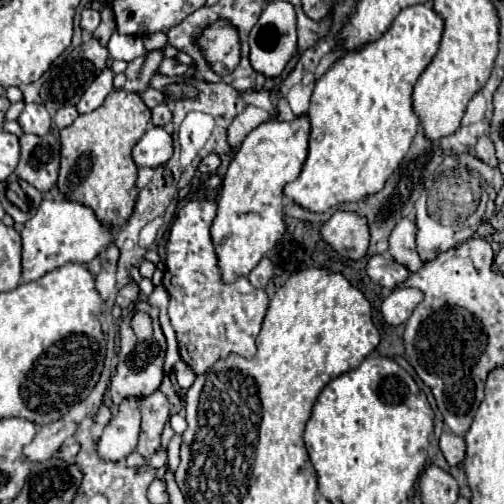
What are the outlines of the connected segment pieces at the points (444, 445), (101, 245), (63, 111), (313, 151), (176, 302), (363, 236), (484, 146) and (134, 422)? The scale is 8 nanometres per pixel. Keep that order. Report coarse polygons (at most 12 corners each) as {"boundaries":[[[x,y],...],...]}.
{"boundaries":[[[452,432],[440,436],[440,450],[450,466],[466,454],[464,438]],[[44,200],[22,230],[22,280],[86,264],[112,230],[88,206]],[[64,106],[56,112],[56,128],[66,128],[76,120],[74,106]],[[408,6],[314,86],[286,198],[380,192],[418,132],[444,20]],[[214,200],[172,222],[162,286],[180,356],[204,374],[252,358],[270,302],[222,284]],[[334,212],[320,236],[348,260],[368,252],[368,224]],[[480,138],[476,158],[488,166],[498,166],[492,142]],[[130,396],[98,438],[98,456],[118,462],[136,450],[140,402]]]}

